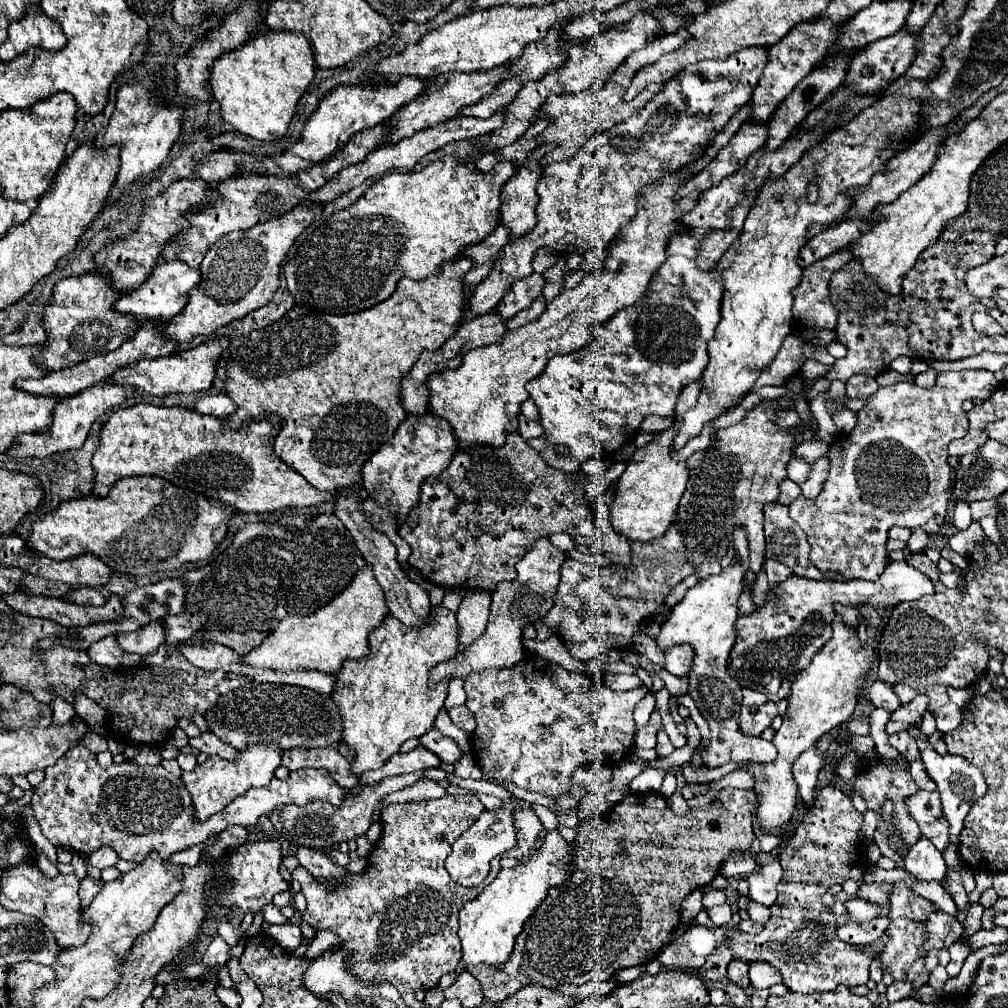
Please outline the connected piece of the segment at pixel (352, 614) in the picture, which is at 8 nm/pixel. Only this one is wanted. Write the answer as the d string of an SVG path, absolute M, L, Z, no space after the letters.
M371 566L361 568L349 586L337 598L333 598L327 606L313 612L305 618L289 616L281 620L273 632L269 632L267 640L251 650L247 656L241 656L243 662L257 668L271 668L281 672L291 670L319 670L319 672L337 672L341 670L341 662L347 658L365 658L369 654L369 634L389 612L385 604L385 592L379 582L373 578Z

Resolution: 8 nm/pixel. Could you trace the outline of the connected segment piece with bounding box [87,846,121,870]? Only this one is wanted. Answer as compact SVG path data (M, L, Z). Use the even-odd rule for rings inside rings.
M101 846L101 850L95 850L89 858L87 858L87 864L93 864L97 866L99 870L103 868L109 868L109 866L115 866L121 858L117 858L117 854L113 854L113 850L109 850L109 846Z

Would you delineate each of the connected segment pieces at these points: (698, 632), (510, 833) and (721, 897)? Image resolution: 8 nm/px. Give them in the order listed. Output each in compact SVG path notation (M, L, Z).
M741 526L733 530L733 544L739 554L739 562L727 566L721 570L717 576L709 576L699 580L693 588L687 590L685 598L671 608L669 618L661 626L661 634L657 636L657 644L661 650L687 642L695 648L695 658L693 658L693 668L691 668L691 678L689 678L689 696L695 700L701 716L707 720L709 730L711 730L711 740L701 752L701 760L709 768L723 766L727 762L743 764L749 760L755 762L773 762L777 756L777 748L763 740L761 736L747 736L741 734L739 728L739 706L741 706L741 686L727 676L727 658L733 648L733 642L737 640L735 632L735 622L739 618L739 596L745 588L743 578L749 568L749 556L747 556L747 538L743 538Z
M511 794L511 798L501 800L501 808L497 808L497 810L485 810L469 826L469 830L465 830L453 842L453 852L445 860L445 868L447 868L449 876L457 884L467 886L467 888L473 888L473 886L481 884L485 880L485 876L489 874L489 862L495 856L505 854L505 852L509 852L515 846L515 842L517 842L517 828L513 824L513 814L515 814L515 810L521 810L521 808L533 808L533 804L525 802L525 800L521 800L521 798L517 798L517 796Z
M711 890L711 892L707 892L707 894L703 896L703 906L705 906L705 908L711 908L711 906L715 906L715 904L723 904L725 900L727 900L725 892L721 892L721 890Z

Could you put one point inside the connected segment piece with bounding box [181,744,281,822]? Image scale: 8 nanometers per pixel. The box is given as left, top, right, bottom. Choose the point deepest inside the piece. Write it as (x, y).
(212, 785)

